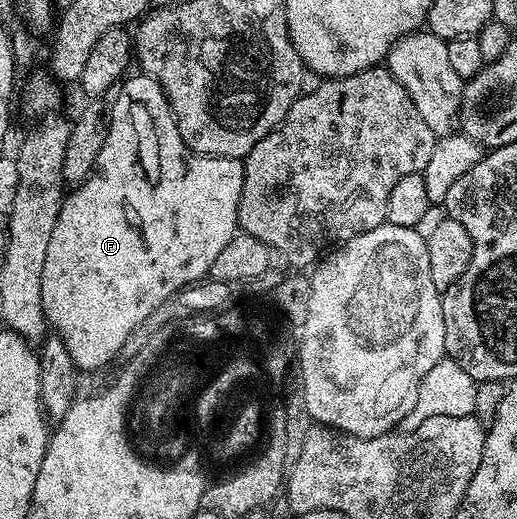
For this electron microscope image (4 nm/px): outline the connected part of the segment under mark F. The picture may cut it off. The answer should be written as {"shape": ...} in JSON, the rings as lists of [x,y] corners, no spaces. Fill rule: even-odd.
{"shape":[[[144,75],[136,76],[126,76],[116,90],[117,98],[114,99],[113,105],[111,104],[109,114],[107,143],[103,143],[99,151],[97,165],[93,168],[93,172],[80,185],[70,188],[64,194],[59,219],[55,223],[55,231],[51,231],[51,243],[47,243],[47,259],[43,263],[41,291],[45,320],[52,328],[53,325],[57,328],[54,329],[55,336],[63,339],[67,351],[71,351],[71,359],[81,371],[101,369],[117,352],[121,353],[132,332],[143,323],[147,315],[151,314],[159,303],[177,289],[200,282],[208,274],[211,263],[215,263],[215,258],[223,252],[223,247],[227,247],[227,243],[231,243],[233,236],[239,232],[237,212],[239,199],[243,195],[244,160],[203,157],[199,153],[194,153],[192,149],[188,149],[179,135],[179,127],[175,123],[163,87],[159,87],[155,79]]]}

